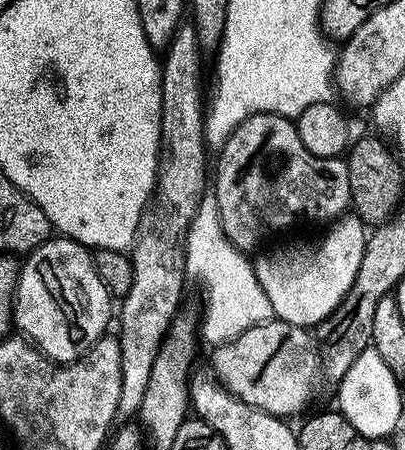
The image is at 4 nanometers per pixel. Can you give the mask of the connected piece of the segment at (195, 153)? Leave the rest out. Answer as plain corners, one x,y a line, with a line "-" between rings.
184,23
173,35
161,61
161,148
159,151
159,176
155,179
155,191
147,208
143,210
137,223
135,242
131,244
129,258
132,267
132,285
128,293
121,298
117,309
117,336
121,347
121,395
119,413
138,414
145,399
145,387
149,387
149,375
163,338
167,336
172,321
180,312
179,300
183,297
185,282
185,238
191,221
209,189
209,161
205,152
205,99
199,95
199,57
201,50
197,43
195,26

